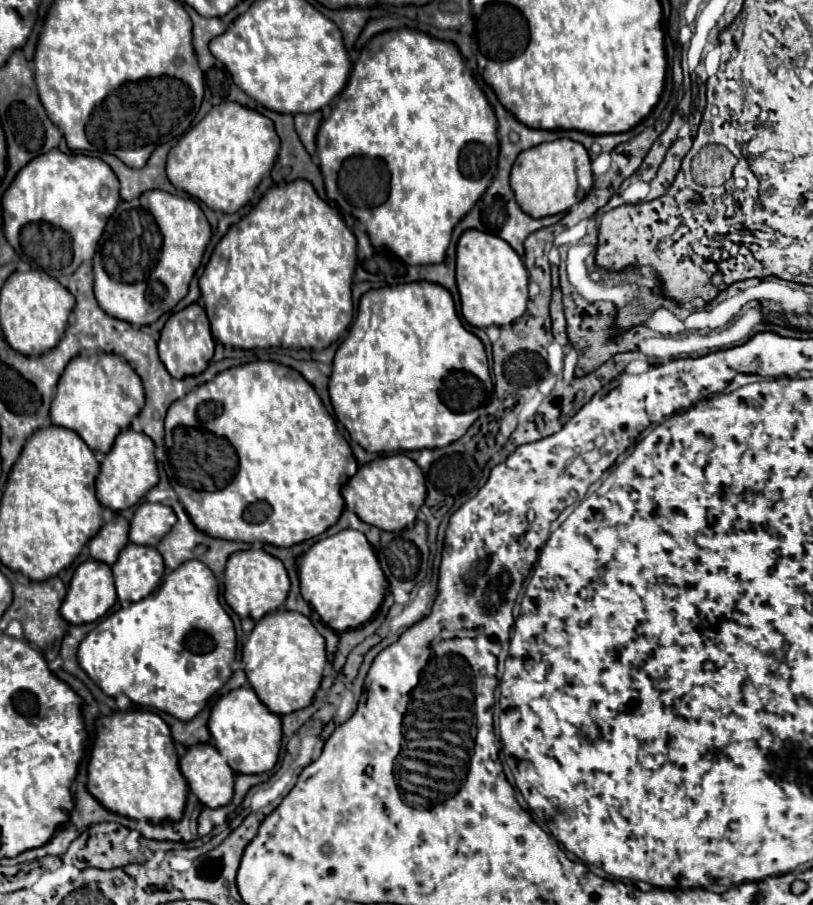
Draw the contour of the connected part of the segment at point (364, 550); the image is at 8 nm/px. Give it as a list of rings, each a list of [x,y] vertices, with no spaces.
[[[343,529],[337,535],[317,541],[299,559],[299,581],[303,599],[335,633],[343,633],[367,623],[383,603],[387,585],[373,547],[365,535],[355,529]]]

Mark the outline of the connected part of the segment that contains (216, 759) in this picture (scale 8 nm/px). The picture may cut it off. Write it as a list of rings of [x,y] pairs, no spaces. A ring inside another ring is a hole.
[[[199,743],[187,749],[179,761],[191,793],[207,807],[217,809],[229,805],[233,799],[233,779],[227,759],[209,743]]]

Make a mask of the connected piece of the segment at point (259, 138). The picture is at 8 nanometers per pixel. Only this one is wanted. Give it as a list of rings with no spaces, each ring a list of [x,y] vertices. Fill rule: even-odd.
[[[239,103],[215,105],[169,151],[169,155],[167,155],[167,177],[169,177],[169,181],[173,183],[173,187],[189,193],[191,197],[197,197],[199,201],[203,201],[213,211],[237,213],[243,205],[247,205],[253,199],[257,185],[261,183],[263,175],[267,171],[271,171],[271,167],[277,159],[281,143],[279,143],[279,137],[275,133],[275,125],[273,125],[273,133],[271,133],[271,125],[273,125],[271,119],[267,119],[261,113],[257,113],[253,109],[247,109]]]

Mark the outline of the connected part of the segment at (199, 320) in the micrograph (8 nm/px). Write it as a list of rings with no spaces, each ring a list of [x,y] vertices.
[[[197,303],[185,307],[179,313],[173,313],[163,331],[161,331],[161,339],[159,339],[159,357],[163,361],[163,365],[167,367],[167,371],[171,373],[171,377],[175,379],[183,379],[189,375],[199,375],[207,369],[211,357],[213,357],[213,335],[209,329],[209,319],[203,311],[203,307],[199,307]]]

